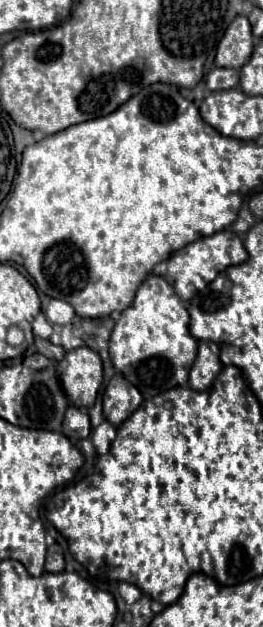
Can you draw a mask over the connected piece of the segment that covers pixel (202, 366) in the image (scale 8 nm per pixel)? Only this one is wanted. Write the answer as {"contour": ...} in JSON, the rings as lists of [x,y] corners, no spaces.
{"contour":[[[200,342],[196,362],[190,370],[190,380],[188,380],[190,388],[198,390],[198,392],[206,390],[214,382],[214,378],[220,374],[220,370],[222,370],[220,358],[210,350],[210,346],[206,342]]]}

